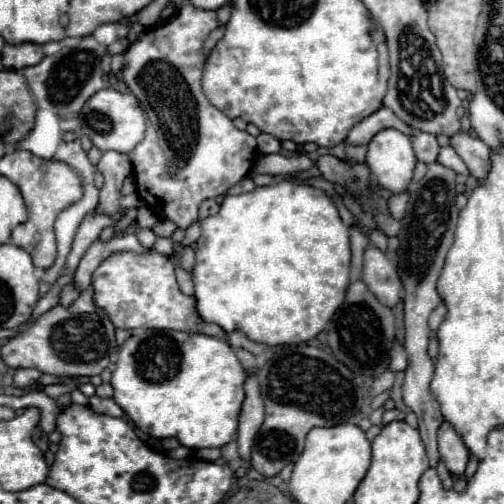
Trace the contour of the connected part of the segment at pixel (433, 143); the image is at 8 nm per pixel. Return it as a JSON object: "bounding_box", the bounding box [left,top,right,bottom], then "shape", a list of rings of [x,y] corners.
{"bounding_box":[413,132,439,164],"shape":[[[419,132],[415,138],[413,138],[413,148],[415,148],[415,156],[417,160],[425,162],[425,164],[431,164],[437,160],[439,156],[439,142],[433,134],[427,134],[427,132]]]}

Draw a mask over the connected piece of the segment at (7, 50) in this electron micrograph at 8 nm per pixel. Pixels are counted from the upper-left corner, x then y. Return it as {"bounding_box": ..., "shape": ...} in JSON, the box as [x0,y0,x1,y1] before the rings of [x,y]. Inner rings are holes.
{"bounding_box":[1,42,43,70],"shape":[[[23,42],[17,46],[5,44],[1,52],[1,64],[11,70],[21,70],[21,68],[39,64],[41,58],[43,58],[43,48],[41,44],[33,44],[33,42]]]}

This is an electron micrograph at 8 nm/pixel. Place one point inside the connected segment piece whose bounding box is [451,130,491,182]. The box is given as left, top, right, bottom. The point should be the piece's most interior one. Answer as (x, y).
(477, 155)

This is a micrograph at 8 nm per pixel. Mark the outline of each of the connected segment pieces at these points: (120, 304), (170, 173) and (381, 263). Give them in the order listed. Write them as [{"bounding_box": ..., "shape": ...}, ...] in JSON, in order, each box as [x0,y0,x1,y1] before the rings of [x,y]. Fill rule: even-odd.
[{"bounding_box":[93,250,201,332],"shape":[[[155,250],[147,254],[111,254],[93,272],[93,288],[95,304],[109,314],[117,328],[199,332],[197,324],[201,318],[195,310],[195,298],[181,294],[175,280],[175,266],[167,256],[161,256]]]},{"bounding_box":[123,4,257,230],"shape":[[[185,4],[173,20],[149,28],[145,36],[133,42],[125,52],[123,82],[135,94],[139,104],[145,100],[143,108],[149,114],[145,138],[129,154],[133,168],[137,168],[135,176],[137,192],[143,198],[143,202],[155,210],[159,218],[171,220],[181,230],[187,230],[191,224],[199,220],[199,204],[205,198],[223,196],[251,170],[255,160],[255,146],[257,146],[255,138],[249,132],[237,130],[231,118],[227,118],[219,108],[215,108],[201,90],[201,72],[205,64],[205,54],[201,52],[201,46],[209,36],[209,32],[213,32],[215,28],[217,28],[217,12],[199,10],[197,14],[197,8]],[[157,104],[161,104],[163,108],[161,112],[155,112]]]},{"bounding_box":[363,246,401,306],"shape":[[[367,246],[363,256],[363,282],[385,306],[395,306],[401,300],[401,280],[395,266],[377,246]]]}]

